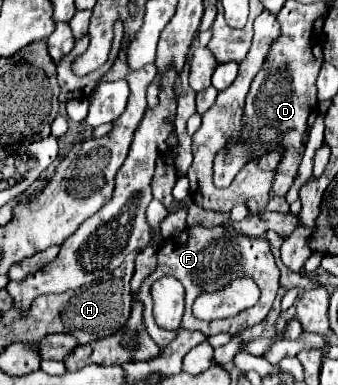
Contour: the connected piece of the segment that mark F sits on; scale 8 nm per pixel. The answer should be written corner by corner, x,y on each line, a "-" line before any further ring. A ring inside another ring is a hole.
191,226
185,232
181,232
177,238
165,240
161,244
161,248
159,248
157,254
159,254
157,270
143,282
143,286
137,292
137,298
145,304
145,316
143,316
143,320
145,320
145,326
147,326
149,334
151,334
151,338
155,340
155,344
159,348
165,348
175,338
175,332
161,330
155,324
155,318
153,318
153,312
151,312
153,310
153,300
151,300
151,292
149,290
151,290
151,286
153,286
153,282
157,278
175,276
185,286
187,302
185,302
185,314
183,314
183,328
187,328
187,330
199,330
199,332
203,332
207,336
213,336
213,334
219,334
219,332
227,332
229,336
235,336
241,330
259,324
267,316
267,312
271,310
273,300
277,296
279,268
275,266
275,260
273,260
273,254
269,250
267,238
247,238
247,236
241,236
237,232
229,232
225,226
217,226
217,228
211,228
211,230
205,230
201,226
-
243,274
249,274
255,280
255,284
259,286
259,290
261,290
259,302
253,308
243,310
241,314
237,314
233,318
225,318
221,322
197,322
197,318
191,314
193,300
201,292
205,292
205,290
217,290
219,286
225,286
229,280
239,278

